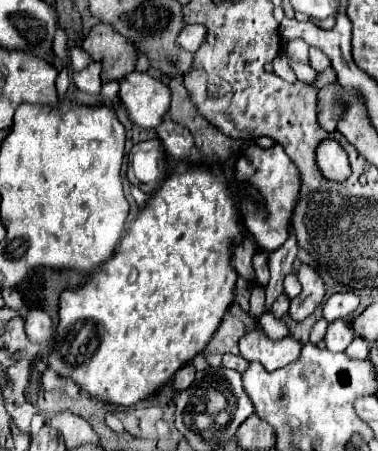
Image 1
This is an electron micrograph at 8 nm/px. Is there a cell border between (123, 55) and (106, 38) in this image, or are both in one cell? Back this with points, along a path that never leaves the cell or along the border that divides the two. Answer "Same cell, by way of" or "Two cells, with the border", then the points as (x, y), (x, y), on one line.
Same cell, by way of (116, 47)

